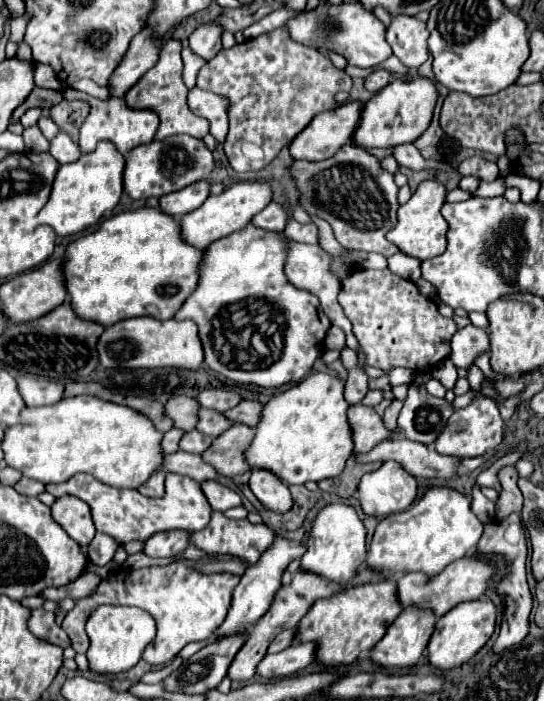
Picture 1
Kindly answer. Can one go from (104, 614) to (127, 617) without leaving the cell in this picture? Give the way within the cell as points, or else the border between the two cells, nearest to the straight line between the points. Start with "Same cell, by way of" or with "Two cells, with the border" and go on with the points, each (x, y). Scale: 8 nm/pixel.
Same cell, by way of (112, 610)

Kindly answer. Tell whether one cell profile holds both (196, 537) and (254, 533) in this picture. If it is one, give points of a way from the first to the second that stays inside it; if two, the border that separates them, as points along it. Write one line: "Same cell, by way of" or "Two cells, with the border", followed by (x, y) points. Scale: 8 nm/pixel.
Same cell, by way of (198, 539), (213, 541), (220, 521), (229, 525)

